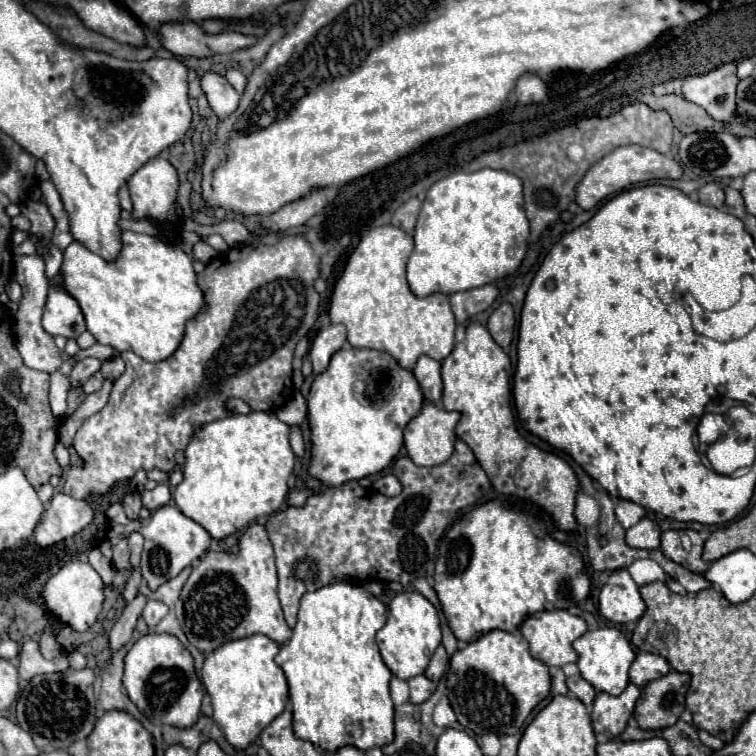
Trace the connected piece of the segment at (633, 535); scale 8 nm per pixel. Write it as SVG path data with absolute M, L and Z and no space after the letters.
M645 517L637 525L627 529L625 541L627 541L627 545L631 545L635 549L657 549L659 547L659 537L661 537L659 525Z

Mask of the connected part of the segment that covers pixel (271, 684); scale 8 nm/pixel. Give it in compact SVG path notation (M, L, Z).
M251 635L251 637L243 637L239 641L229 641L225 645L221 645L219 649L215 649L213 653L207 655L205 665L203 665L203 685L211 697L211 705L213 705L213 719L217 721L217 725L221 727L227 743L235 749L247 749L249 745L253 745L257 741L257 737L261 735L261 731L283 713L287 701L289 701L289 693L287 693L287 679L283 675L283 671L279 669L279 665L273 661L275 655L279 653L279 645L275 645L269 637L265 635Z

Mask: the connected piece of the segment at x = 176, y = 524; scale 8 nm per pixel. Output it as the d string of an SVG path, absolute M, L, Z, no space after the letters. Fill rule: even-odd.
M163 505L157 511L153 511L151 519L141 527L141 535L145 537L145 545L141 553L141 575L151 591L161 587L169 579L177 577L195 559L205 555L205 551L211 545L209 533L199 523L185 517L173 505Z

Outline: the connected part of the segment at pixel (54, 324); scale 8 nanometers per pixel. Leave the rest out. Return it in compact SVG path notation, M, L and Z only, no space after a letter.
M53 277L49 283L49 297L41 323L49 335L63 335L67 339L79 337L87 331L77 301L61 289L59 277Z

